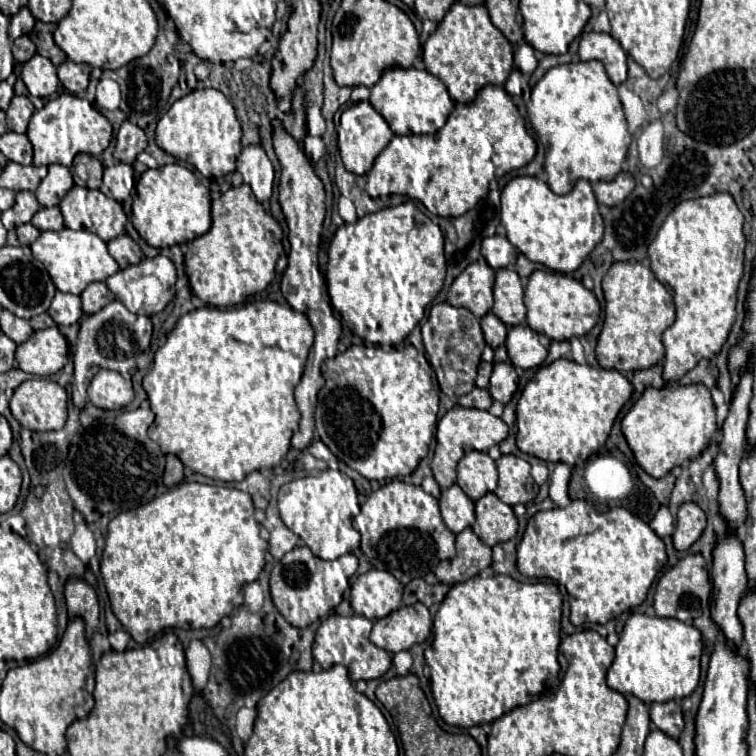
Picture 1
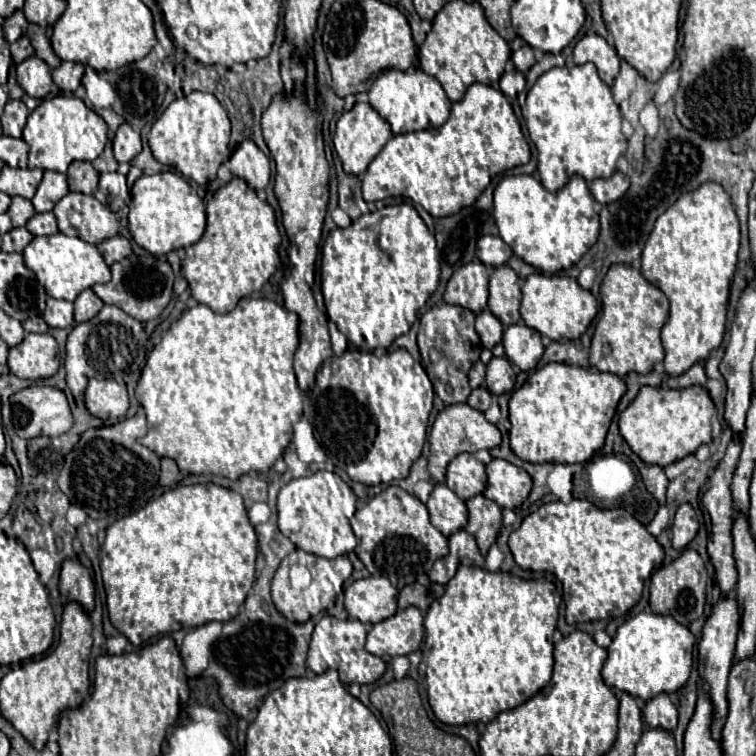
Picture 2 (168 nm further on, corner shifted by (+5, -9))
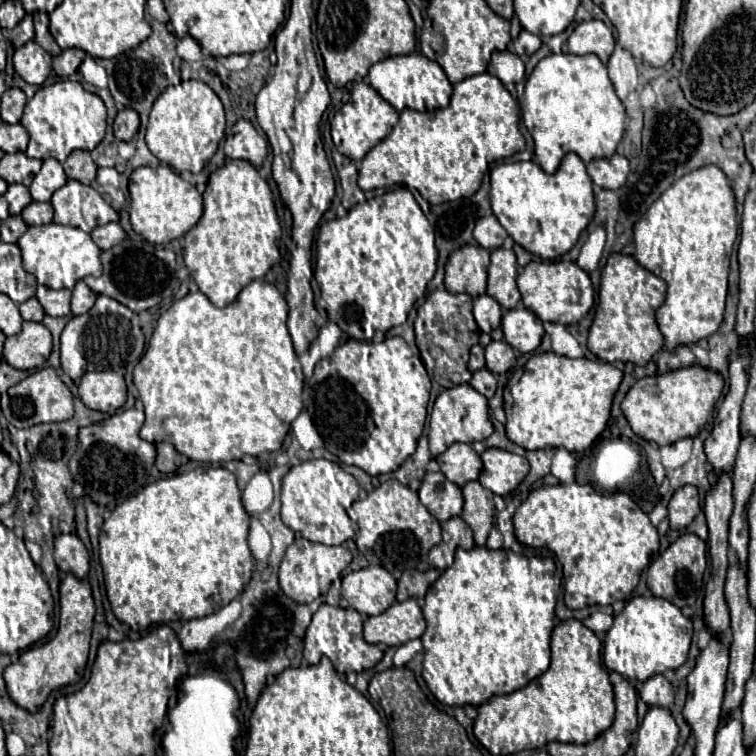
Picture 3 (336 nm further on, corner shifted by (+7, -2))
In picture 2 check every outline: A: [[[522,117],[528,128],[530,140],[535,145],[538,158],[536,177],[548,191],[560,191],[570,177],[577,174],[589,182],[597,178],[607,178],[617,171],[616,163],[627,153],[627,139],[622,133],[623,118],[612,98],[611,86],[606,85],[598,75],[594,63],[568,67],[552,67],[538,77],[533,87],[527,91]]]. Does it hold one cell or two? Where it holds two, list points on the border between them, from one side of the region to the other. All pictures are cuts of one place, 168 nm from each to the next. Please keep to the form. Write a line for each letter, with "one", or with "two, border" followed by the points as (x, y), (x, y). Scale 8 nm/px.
A: one

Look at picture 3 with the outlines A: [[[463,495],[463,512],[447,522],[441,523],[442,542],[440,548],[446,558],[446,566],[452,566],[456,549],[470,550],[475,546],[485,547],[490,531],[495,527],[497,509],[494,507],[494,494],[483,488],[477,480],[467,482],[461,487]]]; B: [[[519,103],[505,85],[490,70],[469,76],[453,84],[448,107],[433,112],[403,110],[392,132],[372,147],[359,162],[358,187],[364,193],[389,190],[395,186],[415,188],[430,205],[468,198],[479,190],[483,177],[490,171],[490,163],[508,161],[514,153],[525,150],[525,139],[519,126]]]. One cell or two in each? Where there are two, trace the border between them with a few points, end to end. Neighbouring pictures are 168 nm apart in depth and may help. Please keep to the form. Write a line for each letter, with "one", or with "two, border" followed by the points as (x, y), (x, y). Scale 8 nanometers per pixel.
A: two, border (461, 516), (461, 519), (471, 530), (472, 539), (475, 544)
B: one

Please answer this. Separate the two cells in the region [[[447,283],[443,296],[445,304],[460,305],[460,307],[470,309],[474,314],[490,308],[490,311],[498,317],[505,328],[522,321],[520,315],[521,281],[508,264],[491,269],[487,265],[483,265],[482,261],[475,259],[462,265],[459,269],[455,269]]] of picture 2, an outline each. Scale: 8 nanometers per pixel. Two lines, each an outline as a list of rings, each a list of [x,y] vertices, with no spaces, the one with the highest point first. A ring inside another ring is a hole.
[[[478,259],[455,269],[446,285],[444,303],[460,305],[474,314],[481,313],[488,306],[491,272],[492,269]]]
[[[508,264],[495,267],[489,277],[488,306],[503,326],[521,322],[521,281]]]

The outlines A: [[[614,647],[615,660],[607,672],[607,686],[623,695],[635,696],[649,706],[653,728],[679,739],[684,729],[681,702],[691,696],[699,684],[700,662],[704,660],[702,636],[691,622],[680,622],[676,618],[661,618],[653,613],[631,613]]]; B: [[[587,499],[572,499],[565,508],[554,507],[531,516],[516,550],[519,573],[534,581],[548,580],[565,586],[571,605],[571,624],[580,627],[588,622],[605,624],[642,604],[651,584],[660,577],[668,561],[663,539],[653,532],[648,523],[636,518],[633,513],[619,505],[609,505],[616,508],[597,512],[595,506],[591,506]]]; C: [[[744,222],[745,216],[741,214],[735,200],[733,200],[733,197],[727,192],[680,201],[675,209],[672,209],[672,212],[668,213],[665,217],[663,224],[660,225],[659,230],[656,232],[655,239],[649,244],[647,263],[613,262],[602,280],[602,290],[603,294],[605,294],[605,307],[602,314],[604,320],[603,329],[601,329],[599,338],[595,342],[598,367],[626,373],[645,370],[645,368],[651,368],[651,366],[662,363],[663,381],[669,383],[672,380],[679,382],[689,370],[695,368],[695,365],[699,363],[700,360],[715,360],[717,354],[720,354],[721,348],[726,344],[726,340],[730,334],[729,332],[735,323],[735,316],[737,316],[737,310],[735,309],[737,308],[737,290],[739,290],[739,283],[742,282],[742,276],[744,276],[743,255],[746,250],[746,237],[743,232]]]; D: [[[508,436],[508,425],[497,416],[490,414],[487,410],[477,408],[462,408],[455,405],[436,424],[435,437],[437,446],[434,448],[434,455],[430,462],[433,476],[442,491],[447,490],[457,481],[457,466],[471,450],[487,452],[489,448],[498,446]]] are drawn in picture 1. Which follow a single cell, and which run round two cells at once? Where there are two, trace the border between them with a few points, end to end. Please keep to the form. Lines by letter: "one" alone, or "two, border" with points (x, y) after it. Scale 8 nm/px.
A: two, border (680, 702), (670, 699), (664, 702), (654, 702), (649, 706)
B: one
C: two, border (648, 263), (653, 275), (670, 292), (675, 309), (674, 320), (661, 336), (663, 363)
D: one

